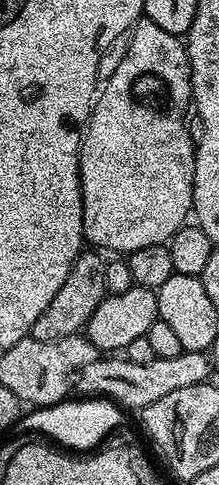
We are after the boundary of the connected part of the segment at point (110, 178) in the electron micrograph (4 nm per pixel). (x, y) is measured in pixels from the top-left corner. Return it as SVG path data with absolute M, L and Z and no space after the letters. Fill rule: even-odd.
M139 18L134 23L128 33L129 40L130 45L119 58L114 73L107 80L105 77L104 87L97 93L94 107L90 109L90 118L86 121L82 149L78 151L84 206L82 235L87 245L110 254L129 254L144 250L144 246L166 244L172 234L176 234L176 230L187 223L194 206L195 137L190 137L180 117L134 101L134 83L141 76L155 76L166 87L166 96L172 107L191 107L190 59L185 43L179 37L168 34L168 30L160 30L156 22L145 18Z

